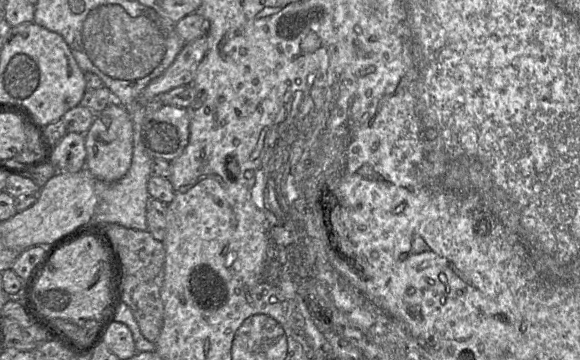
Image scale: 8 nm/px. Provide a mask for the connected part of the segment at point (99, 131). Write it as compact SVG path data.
M117 101L95 114L93 123L84 134L86 169L97 179L107 183L120 180L129 170L133 153L133 122L127 110Z

